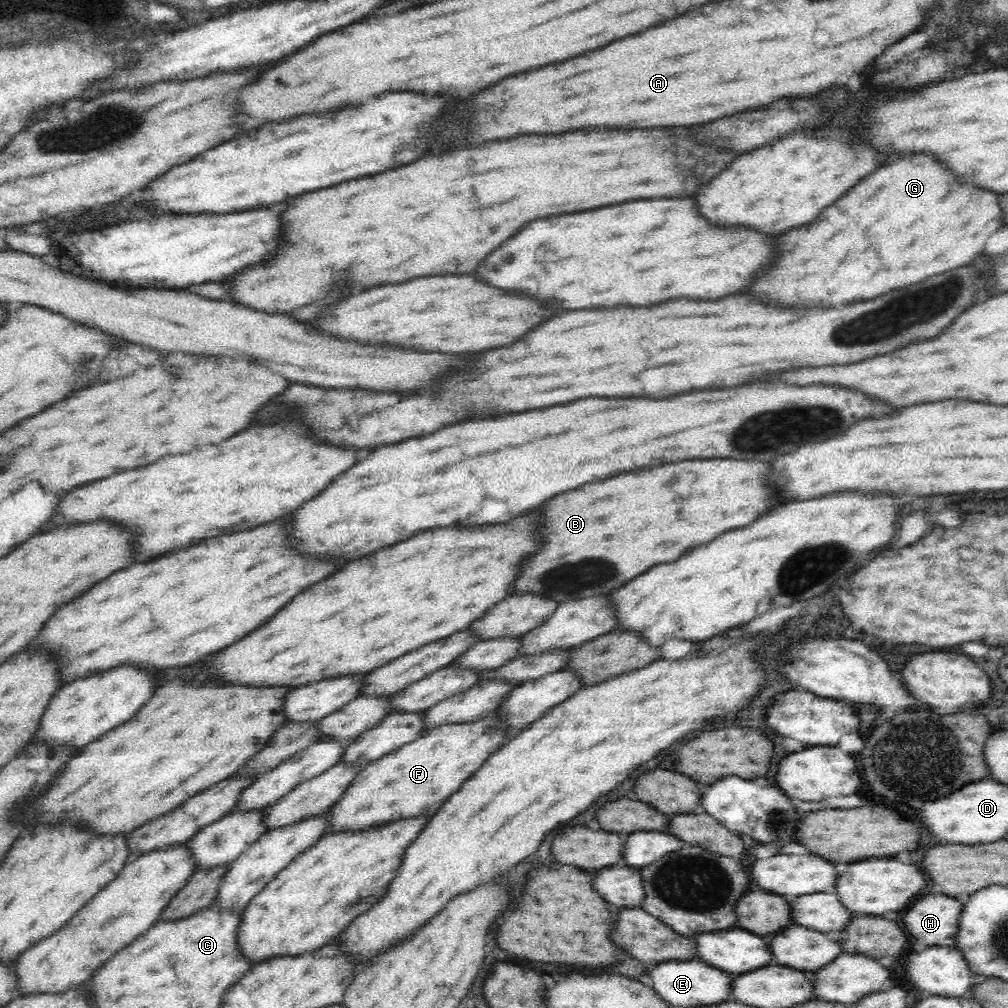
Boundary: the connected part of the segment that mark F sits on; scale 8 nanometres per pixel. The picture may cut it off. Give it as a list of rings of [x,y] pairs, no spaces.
[[[490,716],[480,722],[426,730],[414,742],[360,768],[342,796],[329,806],[329,826],[323,836],[348,830],[364,832],[374,828],[374,824],[386,824],[386,820],[402,820],[402,816],[431,817],[490,755],[500,750],[500,744],[506,744],[504,736]]]

